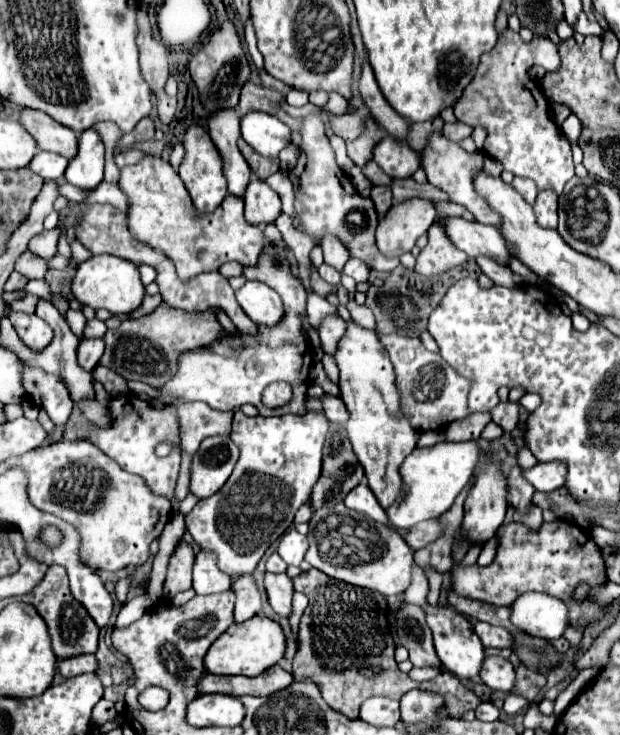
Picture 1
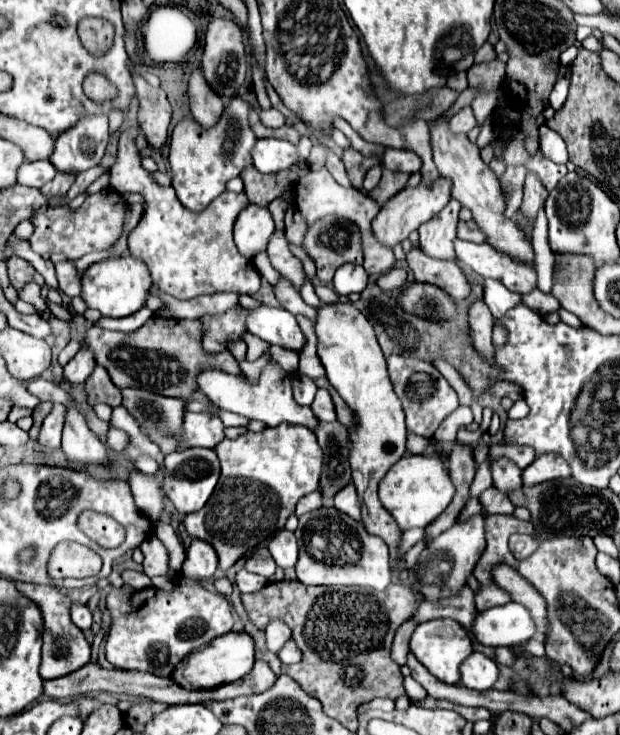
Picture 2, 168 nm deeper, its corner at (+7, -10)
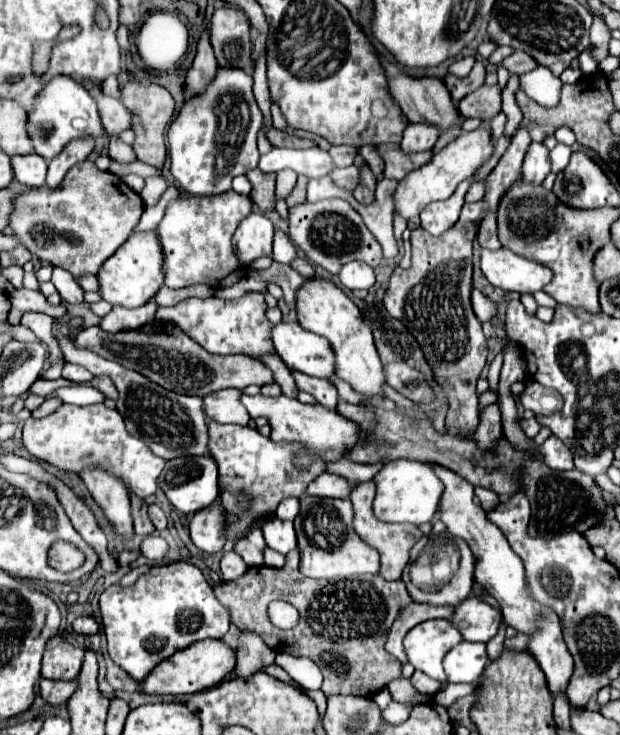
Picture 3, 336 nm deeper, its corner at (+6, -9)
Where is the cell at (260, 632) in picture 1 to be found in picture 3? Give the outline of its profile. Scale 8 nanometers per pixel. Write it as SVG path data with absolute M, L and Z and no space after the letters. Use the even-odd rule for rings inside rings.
M204 639L200 643L194 643L166 661L162 661L158 667L154 667L144 681L138 683L140 693L146 695L184 695L184 693L198 693L206 687L218 685L218 681L226 679L230 671L236 667L236 651L230 649L220 639Z

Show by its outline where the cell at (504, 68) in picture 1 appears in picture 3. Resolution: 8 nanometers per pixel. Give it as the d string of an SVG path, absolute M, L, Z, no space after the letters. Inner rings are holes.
M556 143L556 147L552 149L552 155L550 155L552 171L554 171L554 173L560 173L560 171L568 165L570 153L572 153L572 149L570 149L568 145L564 145L564 143Z

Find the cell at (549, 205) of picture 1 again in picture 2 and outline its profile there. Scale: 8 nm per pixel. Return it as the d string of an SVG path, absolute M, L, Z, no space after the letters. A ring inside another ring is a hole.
M527 174L525 178L525 196L523 196L523 204L521 204L521 214L525 214L525 218L529 218L531 222L537 220L537 212L545 206L549 192L545 190L545 186L541 186L541 182L537 182L537 178L533 178L531 174Z

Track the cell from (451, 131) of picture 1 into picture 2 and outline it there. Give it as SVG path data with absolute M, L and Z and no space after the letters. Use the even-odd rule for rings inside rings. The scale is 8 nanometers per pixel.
M463 108L461 112L457 112L451 120L449 120L449 130L455 134L467 134L469 130L475 128L475 116L471 108Z

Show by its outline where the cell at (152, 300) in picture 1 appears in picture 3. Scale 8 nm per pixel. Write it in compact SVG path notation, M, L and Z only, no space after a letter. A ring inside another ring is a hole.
M150 299L148 303L128 309L128 307L114 307L106 317L102 317L100 327L116 333L116 331L124 331L124 329L140 329L142 325L148 325L154 321L154 313L156 313L158 305L154 303L154 299Z

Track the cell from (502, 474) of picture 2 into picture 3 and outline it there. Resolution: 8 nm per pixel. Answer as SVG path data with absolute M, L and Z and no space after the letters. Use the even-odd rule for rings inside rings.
M490 403L480 413L480 425L474 433L474 439L478 441L478 445L494 445L494 441L498 441L500 435L502 435L502 423L500 423L498 405Z

